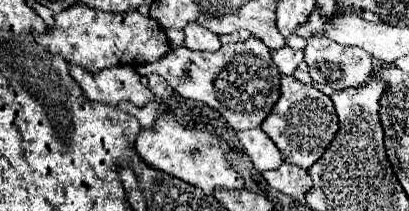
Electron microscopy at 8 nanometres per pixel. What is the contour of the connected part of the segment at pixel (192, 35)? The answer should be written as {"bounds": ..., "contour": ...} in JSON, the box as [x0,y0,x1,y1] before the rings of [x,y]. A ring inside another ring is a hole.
{"bounds":[184,22,220,52],"contour":[[[190,22],[186,28],[186,40],[184,46],[192,48],[192,50],[208,50],[208,52],[216,52],[220,48],[220,40],[214,32],[210,32],[208,28],[202,28],[196,22]]]}

